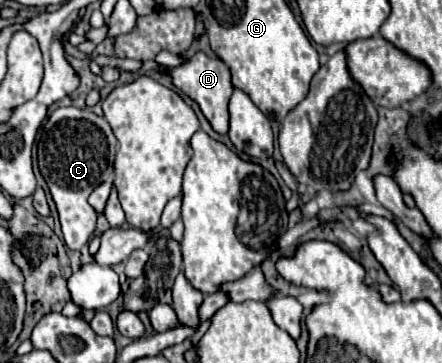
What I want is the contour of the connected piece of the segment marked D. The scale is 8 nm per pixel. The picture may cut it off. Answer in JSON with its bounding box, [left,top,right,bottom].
[170,52,232,134]

